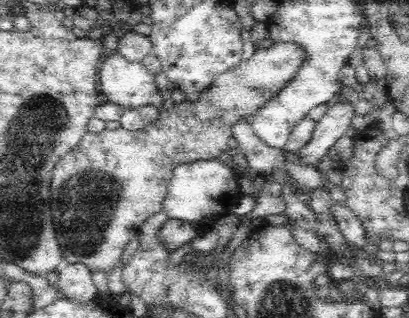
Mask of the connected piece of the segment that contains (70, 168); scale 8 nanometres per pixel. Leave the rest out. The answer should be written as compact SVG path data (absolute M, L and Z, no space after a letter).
M273 42L268 48L263 48L261 51L254 52L252 58L248 61L241 61L237 67L229 72L223 73L221 77L215 79L213 87L209 91L203 93L203 97L197 101L197 103L187 103L183 101L179 105L164 105L160 107L159 117L160 121L154 125L154 127L147 127L144 131L133 132L126 131L119 128L117 130L109 131L105 129L101 134L88 133L84 137L80 145L71 151L55 169L55 181L53 181L53 199L51 208L53 208L53 223L55 224L55 233L59 245L61 246L62 257L65 263L83 263L87 265L87 268L95 274L96 272L102 272L108 275L111 271L120 267L123 252L127 243L131 240L138 227L151 215L161 211L161 206L164 203L165 197L168 193L168 183L172 176L172 171L177 167L178 163L193 163L203 159L215 159L222 153L229 151L228 142L231 139L231 124L235 123L237 119L248 119L258 107L261 107L266 101L269 101L274 95L277 95L279 91L283 89L292 79L297 75L297 71L307 63L309 54L307 50L295 42Z

